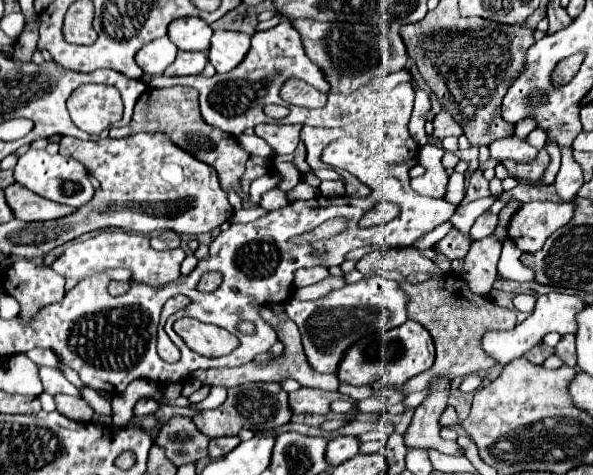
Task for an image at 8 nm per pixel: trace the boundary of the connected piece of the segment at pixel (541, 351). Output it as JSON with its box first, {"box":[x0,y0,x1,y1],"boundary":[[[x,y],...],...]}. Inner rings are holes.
{"box":[525,343,553,365],"boundary":[[[537,343],[529,353],[525,353],[525,359],[529,359],[531,363],[537,363],[537,365],[541,365],[549,355],[553,355],[553,347],[549,347],[549,345],[545,345],[545,343]]]}

